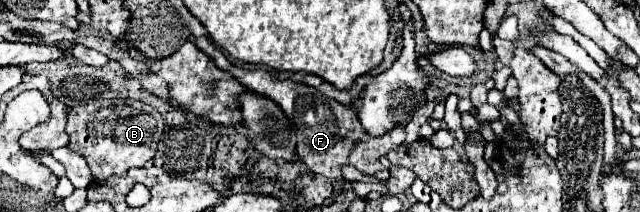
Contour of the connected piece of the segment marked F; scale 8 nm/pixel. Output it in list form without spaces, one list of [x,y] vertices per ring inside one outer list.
[[[193,37],[193,43],[203,53],[207,53],[215,61],[215,65],[219,69],[231,73],[241,85],[245,85],[247,89],[259,91],[265,97],[275,99],[275,103],[289,117],[291,127],[295,127],[297,155],[307,165],[307,169],[317,173],[317,175],[325,175],[329,179],[339,179],[341,177],[341,165],[353,165],[361,173],[379,179],[381,177],[381,163],[379,163],[379,159],[383,155],[387,155],[391,149],[399,147],[403,143],[403,139],[405,139],[405,131],[403,131],[401,125],[395,125],[391,131],[385,131],[383,135],[373,137],[373,135],[369,135],[363,129],[363,125],[357,119],[357,111],[353,107],[341,105],[339,101],[325,97],[315,87],[303,85],[303,83],[293,81],[293,79],[283,79],[283,81],[275,79],[275,75],[271,75],[265,69],[237,67],[237,65],[229,63],[229,59],[219,51],[219,47],[215,47],[207,37]]]

